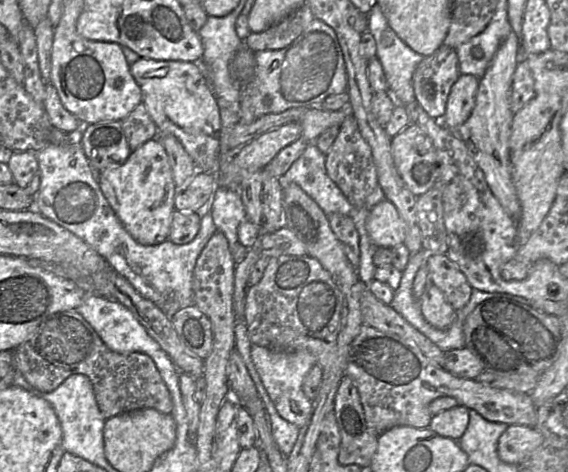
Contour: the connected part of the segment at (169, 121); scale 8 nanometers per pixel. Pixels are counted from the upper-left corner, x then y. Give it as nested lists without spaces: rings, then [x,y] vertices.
[[[140,58],[130,66],[130,72],[142,91],[142,102],[158,129],[158,135],[175,136],[198,171],[216,175],[220,165],[222,126],[217,100],[199,63]]]

